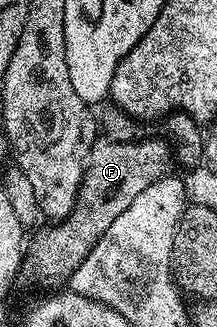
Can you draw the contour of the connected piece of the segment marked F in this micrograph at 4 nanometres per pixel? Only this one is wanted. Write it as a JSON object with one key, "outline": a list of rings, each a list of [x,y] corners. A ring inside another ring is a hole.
{"outline":[[[97,138],[93,142],[73,210],[69,210],[69,214],[62,220],[48,223],[48,228],[40,227],[35,241],[32,244],[30,241],[29,252],[35,255],[41,279],[55,284],[51,286],[62,285],[59,284],[62,280],[63,283],[70,281],[71,275],[85,262],[94,244],[117,217],[129,209],[137,194],[165,176],[167,163],[170,165],[173,160],[173,148],[166,139],[163,140],[148,138],[133,142],[113,142]]]}

